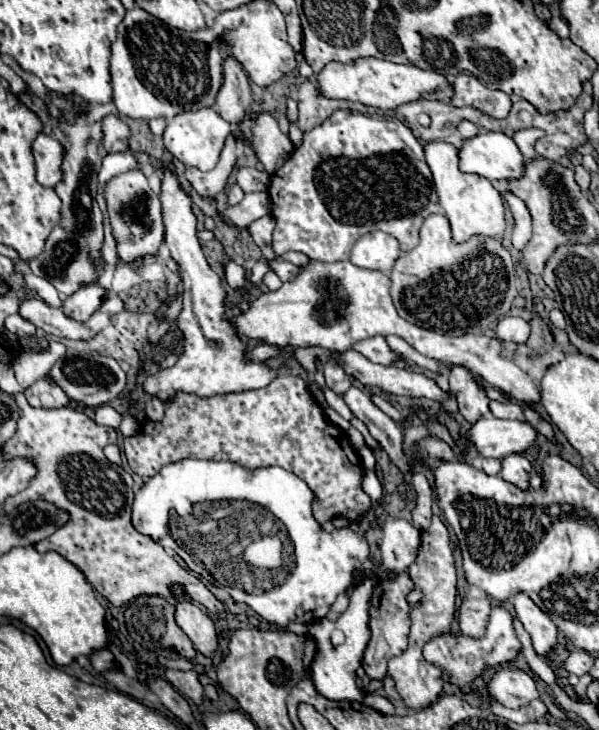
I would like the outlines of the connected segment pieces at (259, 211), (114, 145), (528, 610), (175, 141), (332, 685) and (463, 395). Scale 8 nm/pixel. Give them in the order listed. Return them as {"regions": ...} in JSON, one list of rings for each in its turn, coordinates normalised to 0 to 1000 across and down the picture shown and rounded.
{"regions":[[[[446,263],[409,266],[401,278],[377,281],[367,292],[384,308],[394,311],[414,311],[421,303],[427,303],[437,295],[447,295],[454,284],[452,273]]],[[[177,158],[170,171],[174,171],[174,204],[180,210],[210,207],[214,204],[214,185],[217,185],[214,171],[204,168],[194,158]]],[[[871,810],[861,812],[855,821],[855,829],[858,829],[858,837],[861,837],[865,848],[871,851],[875,862],[885,867],[888,884],[898,897],[912,895],[922,884],[928,884],[928,878],[932,878],[928,856],[878,812],[871,812]]],[[[341,147],[331,152],[304,152],[287,160],[274,177],[274,199],[277,204],[301,218],[307,226],[331,229],[337,234],[357,232],[364,223],[364,212],[371,207],[374,190],[384,185],[384,168],[374,166],[354,147]]],[[[604,793],[584,812],[584,832],[561,848],[531,848],[514,856],[514,870],[528,878],[528,900],[521,908],[521,933],[534,952],[551,960],[604,960],[608,952],[594,938],[594,919],[604,905],[604,895],[618,875],[618,862],[611,859],[614,848],[614,823],[618,810],[628,793]]],[[[775,500],[751,503],[751,538],[765,549],[765,560],[781,579],[791,579],[815,563],[815,544],[801,527],[801,519]]]]}

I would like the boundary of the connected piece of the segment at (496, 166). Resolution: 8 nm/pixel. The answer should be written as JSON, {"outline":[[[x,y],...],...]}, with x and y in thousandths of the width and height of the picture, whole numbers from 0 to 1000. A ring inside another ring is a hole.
{"outline":[[[801,182],[768,204],[768,234],[795,237],[815,248],[868,245],[875,232],[878,223],[865,199],[841,182]]]}

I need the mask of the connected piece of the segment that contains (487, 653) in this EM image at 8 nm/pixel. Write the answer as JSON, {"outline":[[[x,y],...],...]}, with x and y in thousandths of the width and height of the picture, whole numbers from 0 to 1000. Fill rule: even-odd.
{"outline":[[[825,829],[818,848],[815,848],[811,870],[805,875],[788,875],[788,873],[778,873],[771,867],[755,867],[755,864],[735,867],[708,884],[708,903],[721,908],[725,914],[738,916],[745,922],[745,930],[755,938],[761,938],[771,949],[788,949],[791,930],[801,927],[805,919],[811,919],[815,914],[858,908],[868,892],[871,892],[871,884],[855,862],[851,837],[841,829]]]}

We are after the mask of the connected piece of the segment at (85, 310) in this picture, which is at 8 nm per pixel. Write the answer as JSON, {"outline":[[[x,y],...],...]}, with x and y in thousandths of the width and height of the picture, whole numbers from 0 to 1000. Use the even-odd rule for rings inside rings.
{"outline":[[[147,390],[114,407],[104,407],[104,429],[124,440],[144,440],[170,415],[177,399],[167,390]]]}

